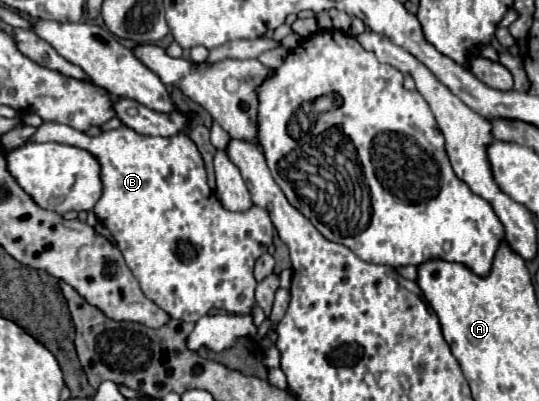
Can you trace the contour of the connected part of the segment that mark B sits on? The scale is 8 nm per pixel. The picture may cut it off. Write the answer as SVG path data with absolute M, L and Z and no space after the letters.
M42 123L32 135L32 141L46 143L58 141L88 149L98 157L104 177L104 197L96 203L96 217L110 235L116 239L118 249L122 251L126 265L142 283L142 293L162 307L172 319L180 321L198 321L208 315L210 309L224 309L234 315L252 313L256 299L254 263L260 255L268 251L274 237L274 225L268 217L268 211L252 205L248 211L228 211L220 205L216 195L206 183L204 161L186 133L172 137L144 137L126 125L100 133L96 137L76 131L62 123Z

